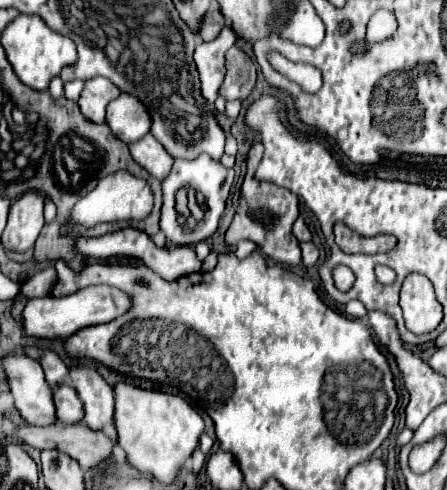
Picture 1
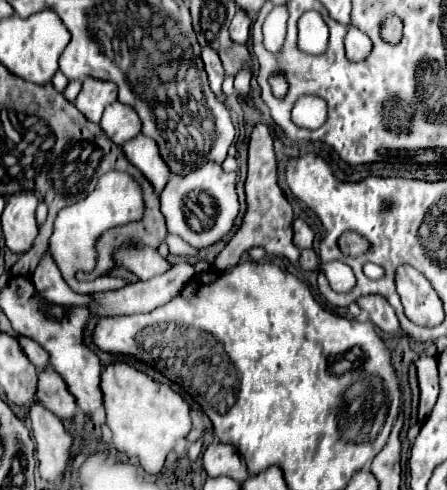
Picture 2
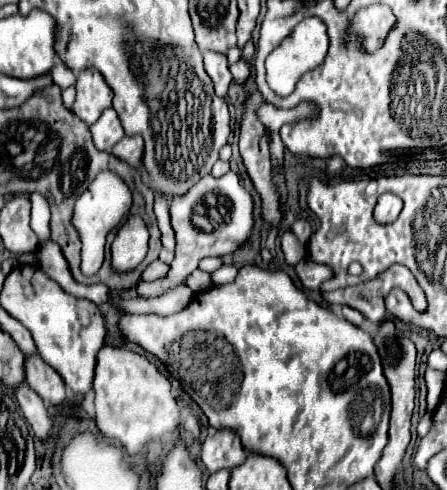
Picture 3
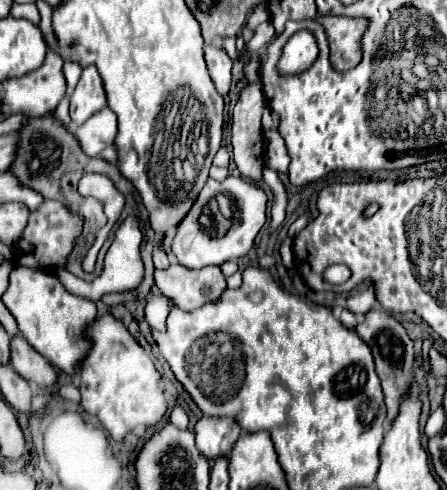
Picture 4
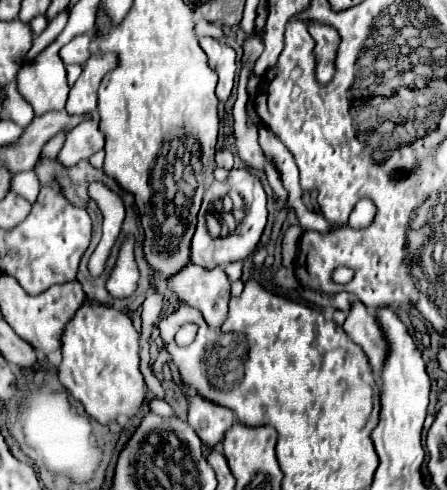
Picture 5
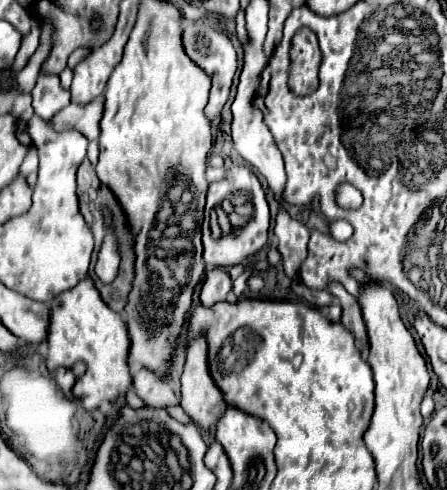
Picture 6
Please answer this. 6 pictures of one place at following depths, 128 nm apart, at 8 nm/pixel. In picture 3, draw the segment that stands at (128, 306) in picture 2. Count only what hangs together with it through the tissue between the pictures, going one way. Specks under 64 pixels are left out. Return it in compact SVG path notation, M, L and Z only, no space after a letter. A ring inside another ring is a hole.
M228 172L224 174L222 178L214 178L212 174L204 176L198 184L194 184L186 194L182 196L174 196L172 202L170 202L170 218L172 218L172 228L174 228L176 247L175 256L170 264L170 270L167 276L156 280L156 282L138 282L136 286L136 292L140 298L154 298L154 296L160 296L168 290L174 290L178 286L182 286L186 282L186 278L198 268L198 262L206 256L224 256L228 252L234 252L248 236L250 236L250 230L252 230L252 198L250 194L244 190L244 186L240 184L238 180L238 174L234 172Z

